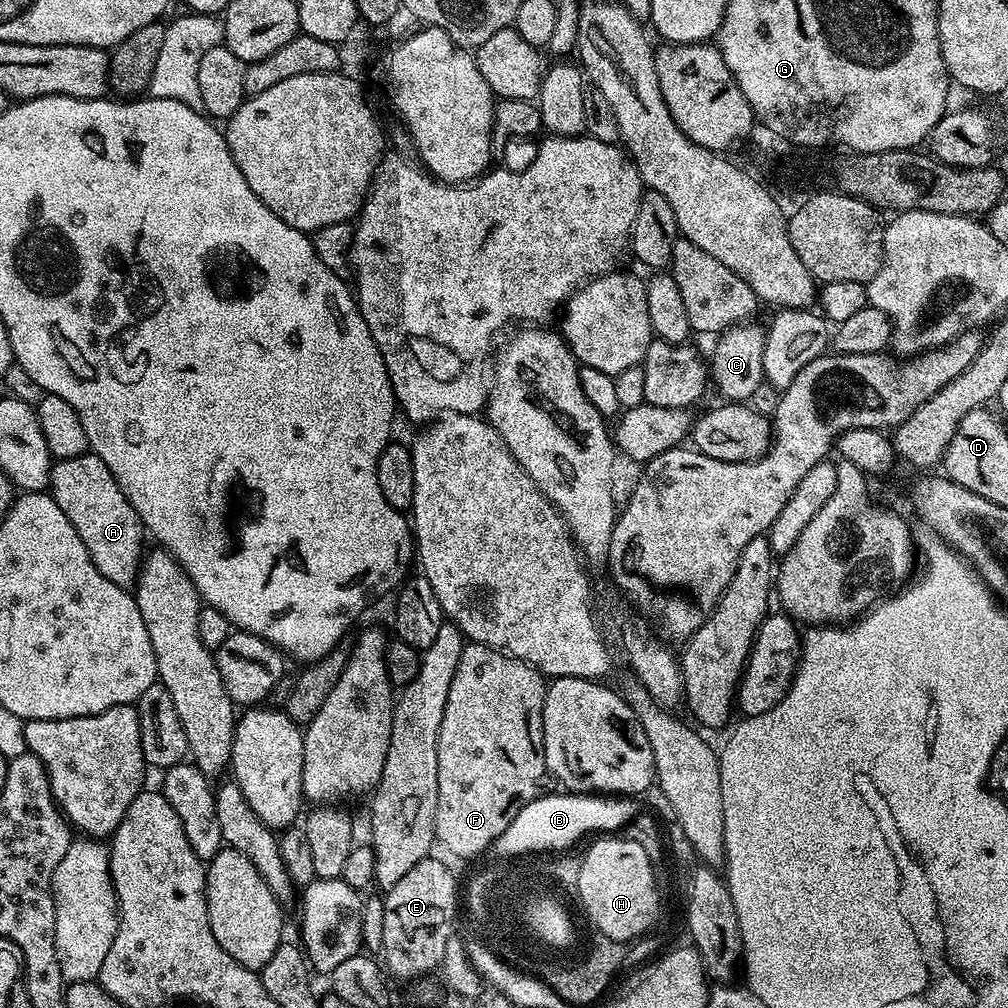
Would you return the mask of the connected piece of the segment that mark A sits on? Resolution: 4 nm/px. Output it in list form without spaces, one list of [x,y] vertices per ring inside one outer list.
[[[91,454],[56,460],[52,466],[50,494],[54,502],[58,502],[58,510],[62,510],[62,514],[70,518],[74,530],[78,530],[78,538],[82,538],[82,546],[86,546],[94,566],[98,566],[98,574],[110,578],[114,586],[131,589],[146,555],[146,533],[114,474],[106,470],[106,462]]]

